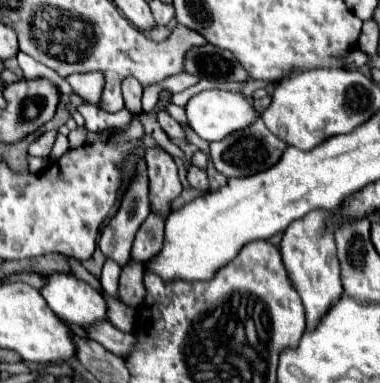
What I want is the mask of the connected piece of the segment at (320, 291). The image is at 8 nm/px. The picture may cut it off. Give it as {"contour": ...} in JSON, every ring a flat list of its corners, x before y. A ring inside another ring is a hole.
{"contour":[[315,210,307,214,303,220,297,220,295,224,291,224,285,230,281,240,281,256,283,256,285,268,305,306,307,330,315,328,317,322,323,318,323,314,331,308,331,304,343,294,341,268,335,252,333,230,329,226,331,216,333,216,331,210]]}

